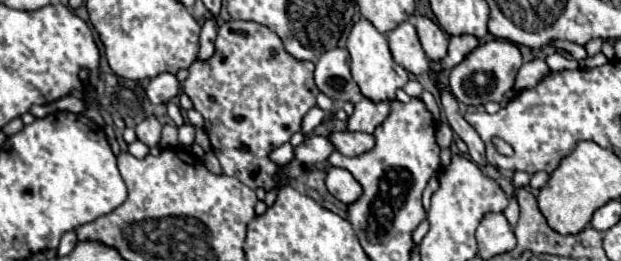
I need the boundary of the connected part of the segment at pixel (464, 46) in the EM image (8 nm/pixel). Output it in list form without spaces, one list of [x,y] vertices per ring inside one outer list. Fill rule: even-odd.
[[[451,36],[447,56],[441,62],[431,62],[431,70],[439,74],[443,68],[457,66],[477,46],[479,46],[479,40],[475,36]]]

